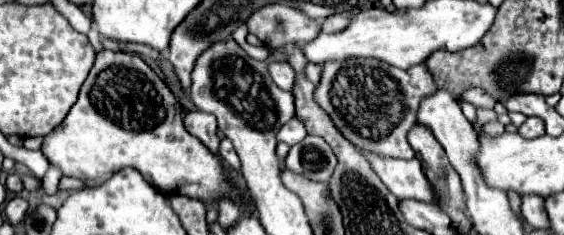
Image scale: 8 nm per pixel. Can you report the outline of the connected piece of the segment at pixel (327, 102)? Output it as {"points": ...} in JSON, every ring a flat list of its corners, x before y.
{"points":[[328,61,322,65,322,77,314,89,314,101,328,113,336,129,358,149,394,159,412,159,412,147,406,141,410,125,416,125,416,105,420,97,436,91,426,65,412,69,392,69,384,61]]}

